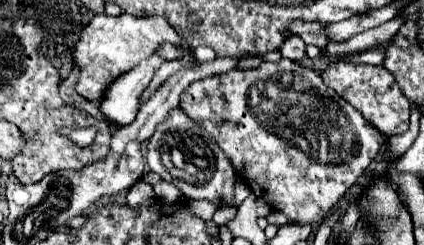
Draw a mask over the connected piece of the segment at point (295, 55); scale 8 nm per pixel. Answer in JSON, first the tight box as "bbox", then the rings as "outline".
{"bbox":[281,36,307,60],"outline":[[[291,36],[291,38],[287,38],[285,42],[283,42],[283,46],[281,46],[281,54],[283,54],[283,58],[289,58],[289,60],[301,60],[303,56],[305,56],[305,48],[307,48],[307,44],[301,40],[301,38],[295,38],[295,36]]]}

